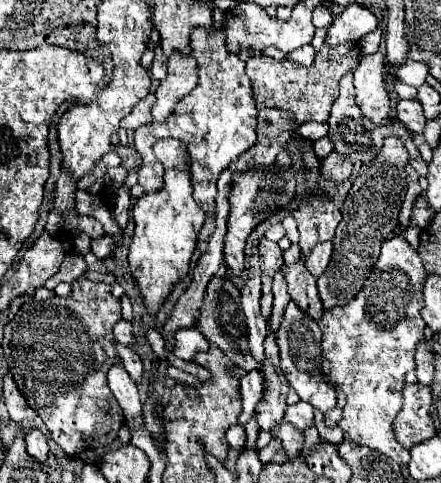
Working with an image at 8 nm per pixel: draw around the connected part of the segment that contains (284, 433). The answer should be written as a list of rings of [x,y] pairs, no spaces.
[[[279,422],[277,426],[271,428],[271,434],[281,440],[283,448],[291,460],[295,460],[299,456],[299,450],[303,448],[303,440],[305,440],[301,430],[297,430],[295,426],[289,426],[287,422]]]

